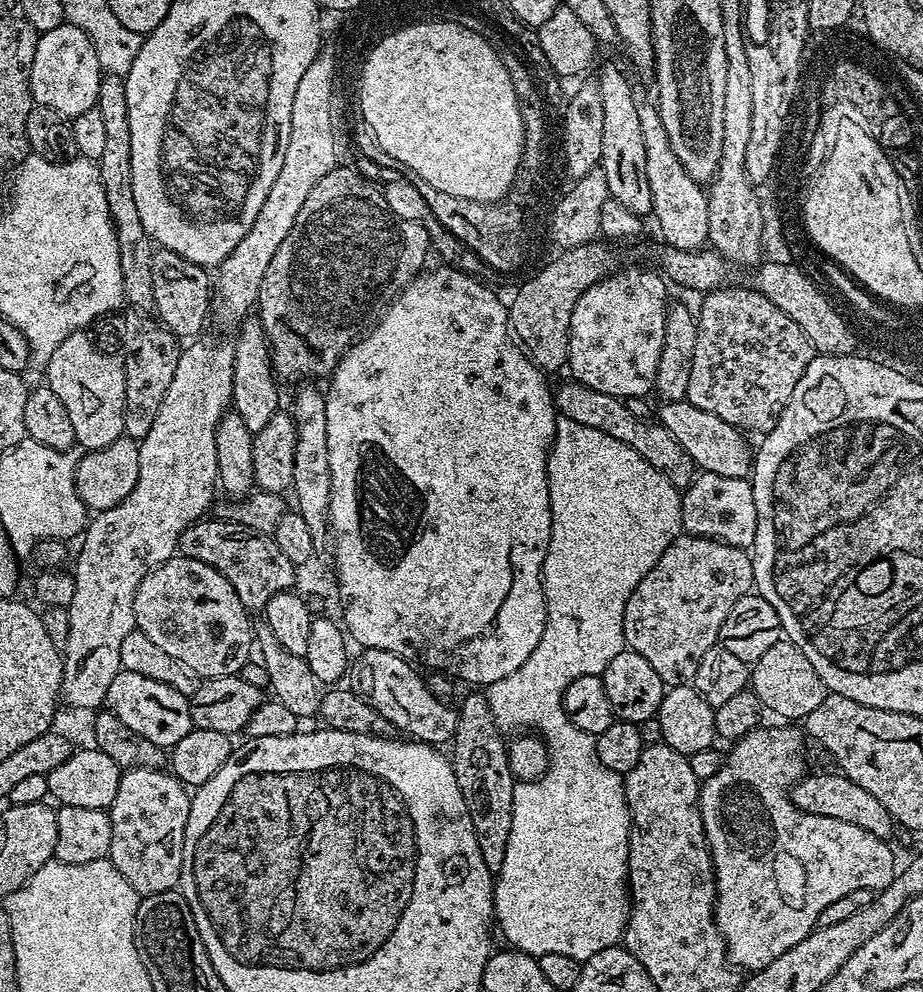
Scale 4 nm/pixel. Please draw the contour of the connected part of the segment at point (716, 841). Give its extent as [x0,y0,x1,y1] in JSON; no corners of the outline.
[700,726,898,974]

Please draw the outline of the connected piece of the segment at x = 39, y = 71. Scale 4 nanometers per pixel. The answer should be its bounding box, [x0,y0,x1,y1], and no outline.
[30,22,101,118]

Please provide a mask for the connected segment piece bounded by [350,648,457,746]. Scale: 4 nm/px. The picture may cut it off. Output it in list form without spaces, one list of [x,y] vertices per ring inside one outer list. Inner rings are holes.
[[[365,648],[359,654],[361,656],[357,660],[355,657],[350,664],[350,687],[353,692],[370,702],[382,718],[395,726],[397,733],[433,746],[444,746],[451,741],[456,729],[457,709],[453,705],[451,708],[447,699],[435,696],[428,688],[427,679],[423,675],[420,677],[409,661],[398,654],[373,648]]]

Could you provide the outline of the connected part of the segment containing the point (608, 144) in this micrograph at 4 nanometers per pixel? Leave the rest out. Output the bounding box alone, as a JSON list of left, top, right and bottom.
[594,64,652,217]

